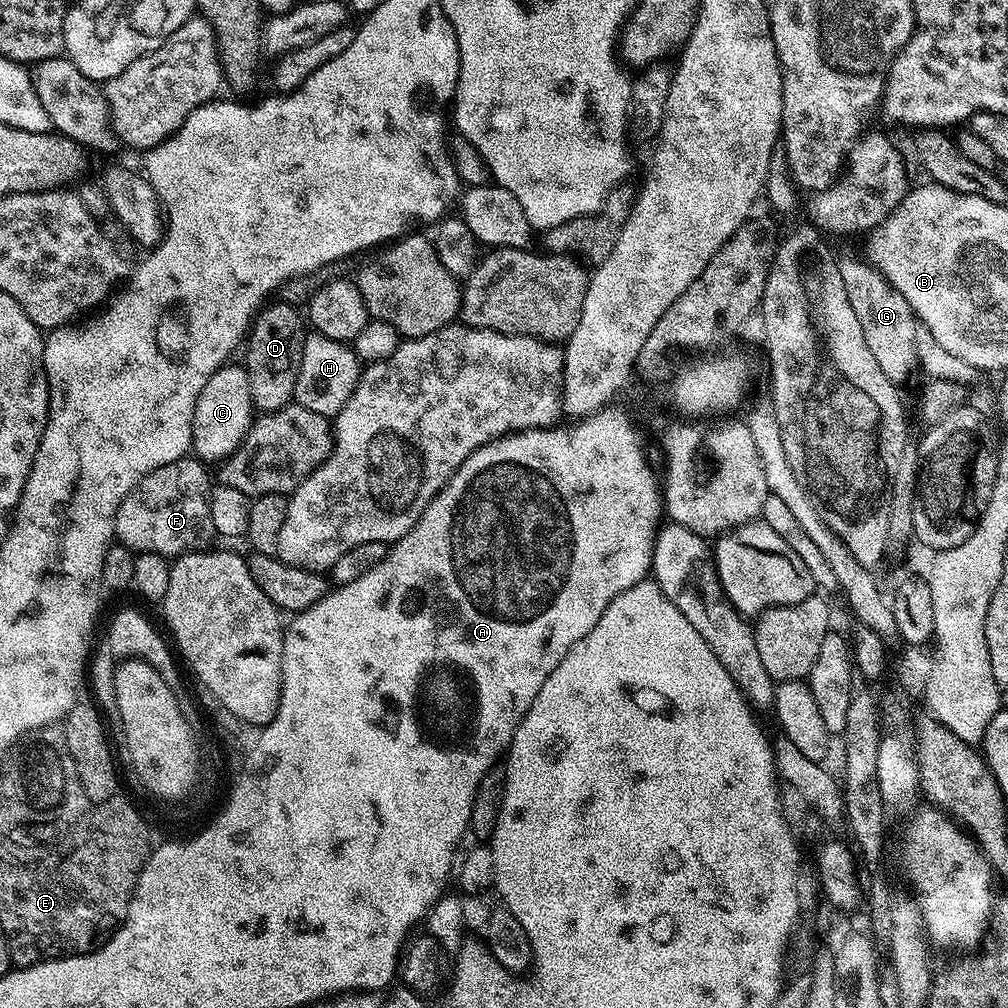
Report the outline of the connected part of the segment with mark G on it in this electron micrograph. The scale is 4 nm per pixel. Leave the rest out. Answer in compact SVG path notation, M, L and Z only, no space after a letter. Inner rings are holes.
M860 260L839 261L846 298L850 298L850 306L862 326L866 346L870 346L870 354L874 354L882 374L886 374L886 378L890 378L893 384L903 386L911 378L912 371L916 372L918 368L914 340L918 325L916 315L910 310L910 302L906 302L906 298L902 298L902 294L898 294L890 282L886 282L877 268Z

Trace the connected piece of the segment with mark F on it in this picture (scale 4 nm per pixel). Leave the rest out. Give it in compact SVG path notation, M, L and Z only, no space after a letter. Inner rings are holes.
M185 458L158 466L118 506L115 539L133 553L157 552L159 556L175 558L186 552L198 552L214 540L214 522L210 522L208 505L208 472L195 458Z

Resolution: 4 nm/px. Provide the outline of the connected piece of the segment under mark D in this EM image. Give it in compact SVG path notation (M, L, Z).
M265 303L255 314L246 337L244 360L242 359L242 367L250 382L252 407L260 414L293 403L306 335L306 320L301 309L299 312L292 304L270 303Z

